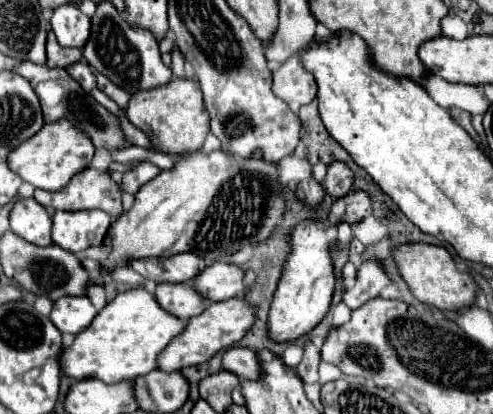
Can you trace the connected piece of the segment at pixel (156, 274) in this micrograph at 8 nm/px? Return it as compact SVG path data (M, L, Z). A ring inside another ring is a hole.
M176 254L170 258L146 258L132 260L130 268L142 274L146 280L154 280L156 284L164 282L188 282L198 276L206 268L204 260L194 254Z

